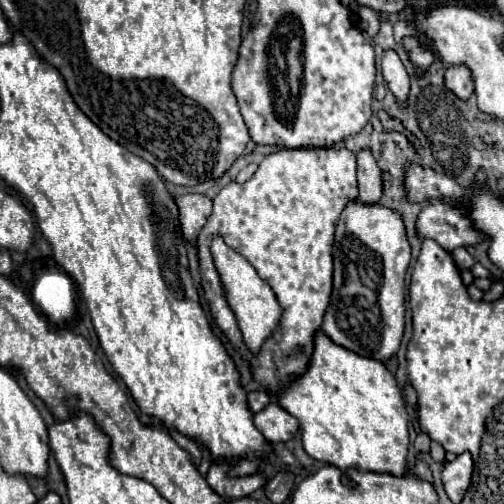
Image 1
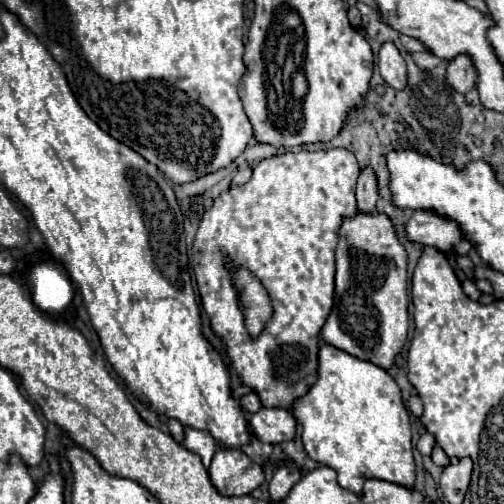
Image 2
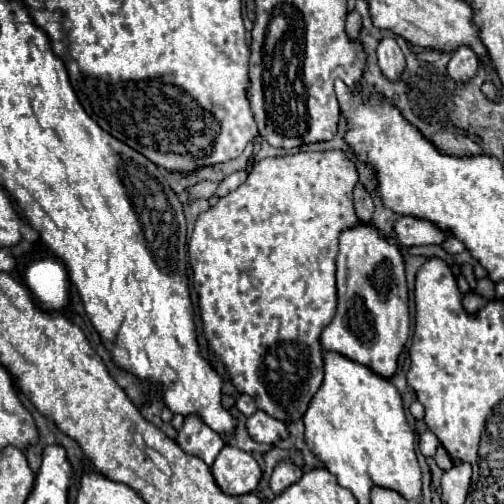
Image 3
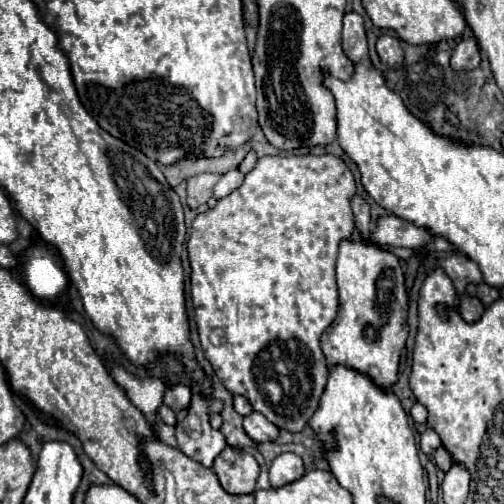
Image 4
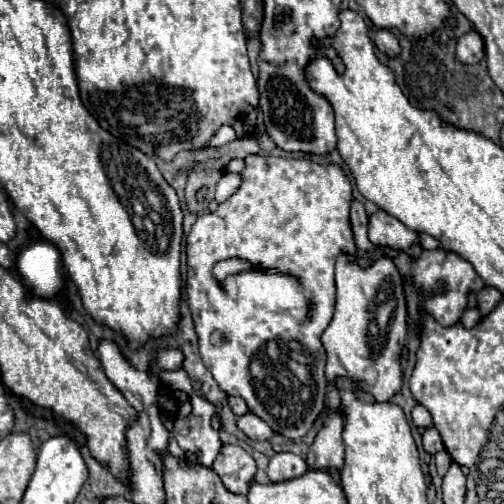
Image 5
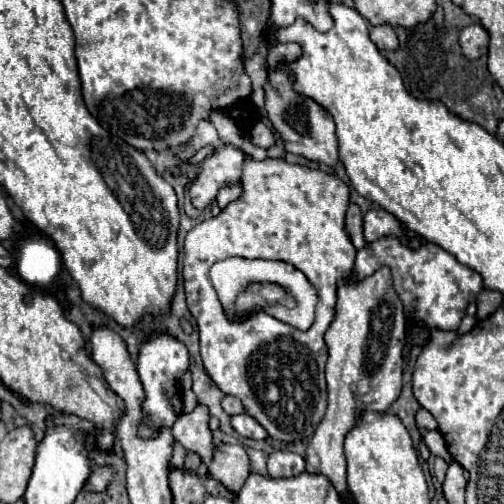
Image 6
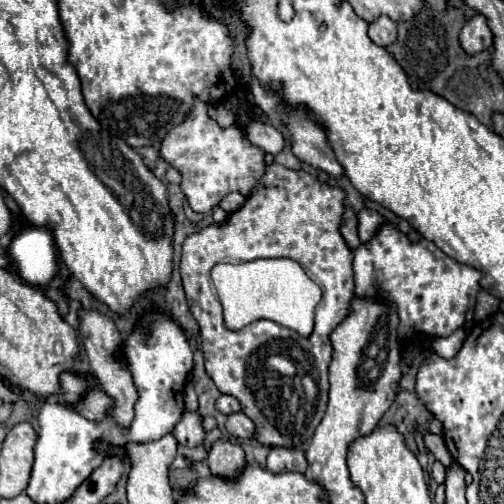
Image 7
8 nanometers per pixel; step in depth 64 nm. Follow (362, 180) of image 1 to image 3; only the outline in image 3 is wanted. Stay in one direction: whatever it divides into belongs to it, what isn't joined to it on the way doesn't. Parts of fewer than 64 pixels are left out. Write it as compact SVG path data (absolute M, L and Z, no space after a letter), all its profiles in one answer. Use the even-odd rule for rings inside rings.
M358 184L356 190L354 190L354 210L356 210L356 216L360 222L368 224L372 220L372 212L374 212L374 204L372 204L372 198L370 194Z

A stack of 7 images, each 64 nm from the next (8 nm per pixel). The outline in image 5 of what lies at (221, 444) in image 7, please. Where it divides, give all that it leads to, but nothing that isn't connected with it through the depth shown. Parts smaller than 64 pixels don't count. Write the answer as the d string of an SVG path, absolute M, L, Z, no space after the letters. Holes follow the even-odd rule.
M226 444L220 448L212 470L220 476L226 490L234 494L244 494L248 492L248 484L256 474L256 462L242 446Z

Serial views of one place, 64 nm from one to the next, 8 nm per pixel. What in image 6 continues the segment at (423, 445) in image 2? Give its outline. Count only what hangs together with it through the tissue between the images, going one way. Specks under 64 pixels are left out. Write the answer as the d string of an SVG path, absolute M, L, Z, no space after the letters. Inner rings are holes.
M436 430L428 432L428 434L424 436L424 442L426 442L426 446L430 448L432 454L436 454L436 456L443 458L448 465L452 463L453 458L448 452L446 444L444 444L444 440L442 440L442 436L440 436L440 432L436 432Z

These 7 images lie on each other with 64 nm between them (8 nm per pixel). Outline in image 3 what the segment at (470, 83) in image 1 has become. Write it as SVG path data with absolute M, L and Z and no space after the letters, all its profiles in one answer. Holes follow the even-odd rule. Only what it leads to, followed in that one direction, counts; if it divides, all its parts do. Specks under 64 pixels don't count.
M460 46L452 52L452 60L448 62L448 74L454 80L468 80L468 76L474 76L480 66L480 60L476 52L470 46Z

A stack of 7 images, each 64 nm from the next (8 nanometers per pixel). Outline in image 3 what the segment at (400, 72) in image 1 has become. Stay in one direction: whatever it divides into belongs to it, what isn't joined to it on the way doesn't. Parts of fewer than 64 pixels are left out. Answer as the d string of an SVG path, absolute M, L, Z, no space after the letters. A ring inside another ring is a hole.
M382 38L380 40L378 64L380 64L384 76L388 76L390 80L396 80L396 76L400 76L400 72L404 70L404 64L406 64L404 54L402 54L402 50L394 38Z

